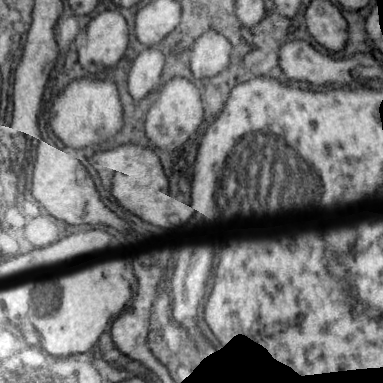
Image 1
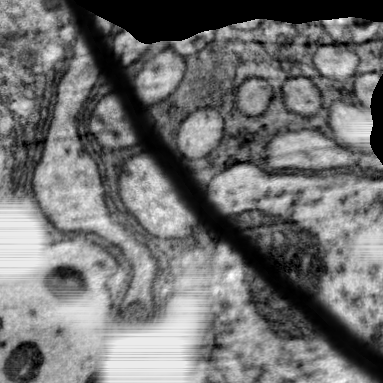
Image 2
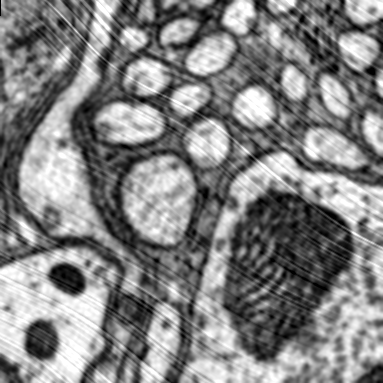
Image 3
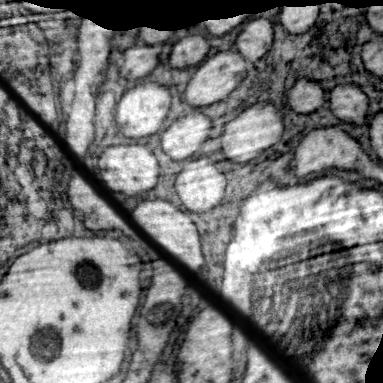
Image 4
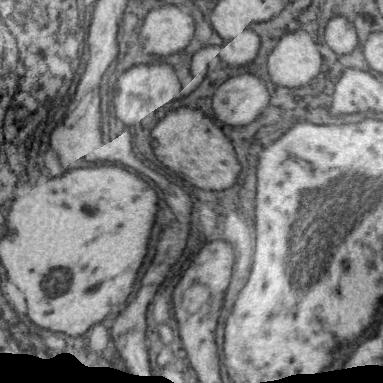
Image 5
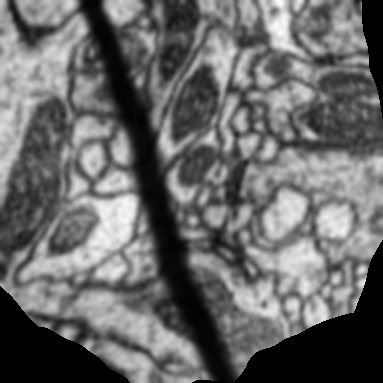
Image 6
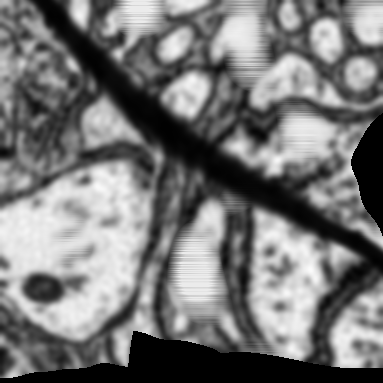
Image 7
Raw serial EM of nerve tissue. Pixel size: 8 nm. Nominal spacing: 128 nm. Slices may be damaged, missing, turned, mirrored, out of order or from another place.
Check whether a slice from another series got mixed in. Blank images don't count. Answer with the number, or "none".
6

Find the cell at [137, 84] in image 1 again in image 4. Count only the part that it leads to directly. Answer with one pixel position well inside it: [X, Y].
[184, 137]

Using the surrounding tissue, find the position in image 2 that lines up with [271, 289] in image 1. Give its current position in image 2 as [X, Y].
[250, 380]

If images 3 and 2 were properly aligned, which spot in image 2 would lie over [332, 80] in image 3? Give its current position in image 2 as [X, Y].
[310, 93]

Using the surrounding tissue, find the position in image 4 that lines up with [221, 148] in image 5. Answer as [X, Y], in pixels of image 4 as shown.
[199, 240]

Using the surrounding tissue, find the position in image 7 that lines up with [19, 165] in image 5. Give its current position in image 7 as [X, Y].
[21, 154]

